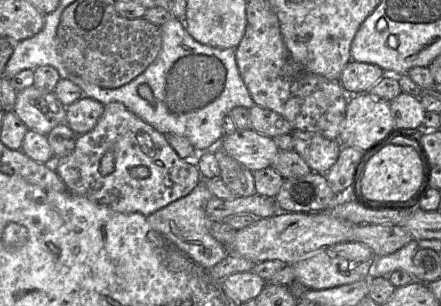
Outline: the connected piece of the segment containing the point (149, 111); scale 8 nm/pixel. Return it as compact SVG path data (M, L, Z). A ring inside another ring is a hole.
M172 17L161 26L162 46L159 55L147 69L131 82L115 89L101 88L71 74L71 80L79 86L83 95L106 105L119 102L143 121L153 126L162 134L177 134L189 140L197 153L205 152L224 136L223 118L235 107L250 109L254 101L250 96L236 63L235 49L216 48L197 42L186 30L185 23ZM141 85L147 85L152 91L152 101L138 94Z

